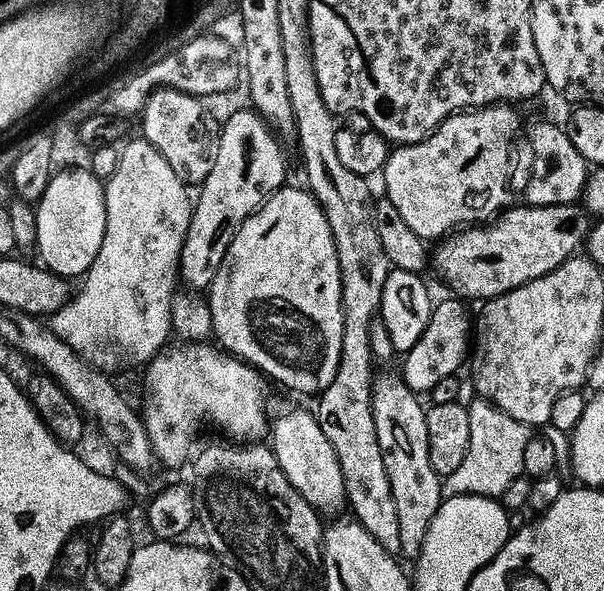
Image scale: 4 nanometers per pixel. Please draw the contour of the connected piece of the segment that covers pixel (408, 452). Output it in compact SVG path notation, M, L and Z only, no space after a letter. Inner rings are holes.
M382 379L372 387L372 419L376 423L376 439L380 443L384 469L389 479L397 516L397 552L409 559L417 558L442 500L441 478L428 459L428 423L426 409L418 402L419 394L403 383L394 385Z

